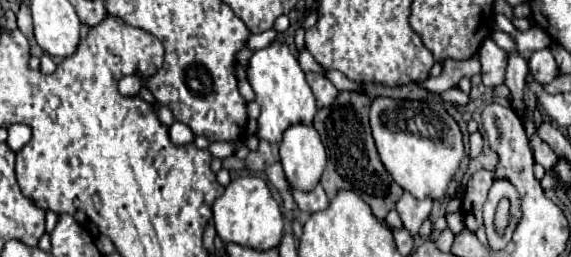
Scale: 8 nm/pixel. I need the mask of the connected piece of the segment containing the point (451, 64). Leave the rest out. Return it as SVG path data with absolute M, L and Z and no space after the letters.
M473 57L473 59L467 59L467 61L447 59L445 65L443 65L443 73L439 77L431 77L429 81L417 83L417 85L427 89L427 91L433 91L433 93L443 93L443 91L455 87L461 77L473 77L473 75L479 75L479 73L481 73L479 57Z

